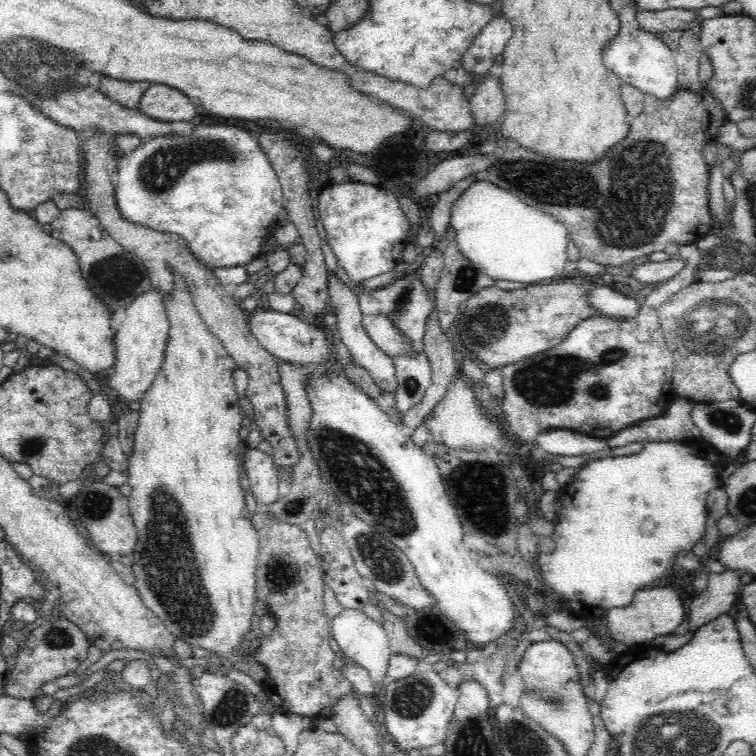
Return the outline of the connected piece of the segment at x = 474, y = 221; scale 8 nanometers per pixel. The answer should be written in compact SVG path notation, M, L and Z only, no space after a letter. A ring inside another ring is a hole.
M479 177L451 206L449 226L455 232L459 251L468 261L484 269L492 280L540 284L566 270L566 244L569 234L565 226L542 210L524 204L514 194L492 186Z

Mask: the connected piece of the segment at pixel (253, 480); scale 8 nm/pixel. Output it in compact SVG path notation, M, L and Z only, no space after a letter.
M248 448L245 452L244 468L259 508L266 508L278 501L279 475L269 454L257 448Z

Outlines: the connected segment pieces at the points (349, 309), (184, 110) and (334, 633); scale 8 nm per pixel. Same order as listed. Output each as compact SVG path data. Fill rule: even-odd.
M336 274L328 276L328 304L334 306L337 315L336 327L340 333L344 346L349 350L351 358L362 368L368 371L376 386L380 388L380 392L390 392L395 394L397 386L397 378L395 377L395 366L393 359L384 354L365 332L362 322L364 316L359 305L358 292L351 290L346 286Z
M154 83L145 91L139 110L150 118L168 123L176 120L188 122L196 116L194 104L182 92Z
M343 608L330 623L330 634L342 649L342 654L352 658L355 665L369 672L371 681L375 686L384 685L388 681L387 671L391 658L390 645L383 625L376 623L361 609L352 610Z

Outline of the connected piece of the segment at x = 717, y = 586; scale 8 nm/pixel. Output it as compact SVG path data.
M727 570L722 574L710 574L708 586L690 602L685 618L686 632L696 632L700 626L714 620L717 616L730 613L738 598L742 573Z

